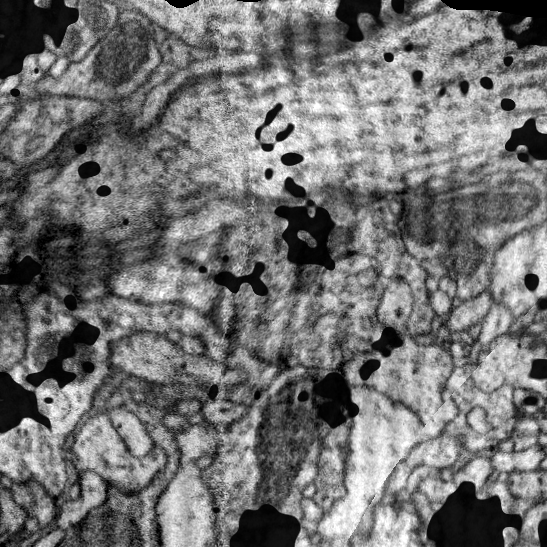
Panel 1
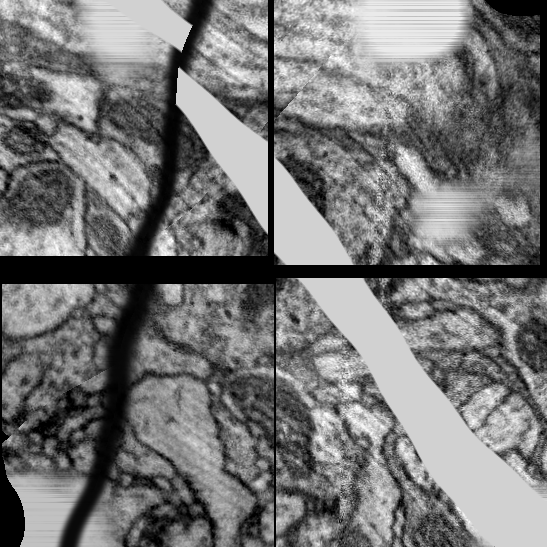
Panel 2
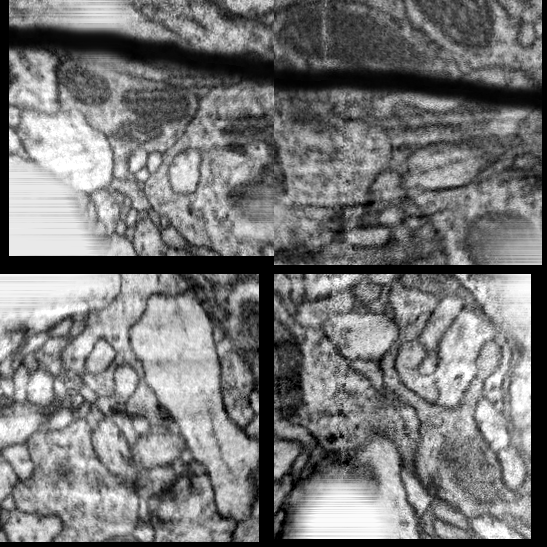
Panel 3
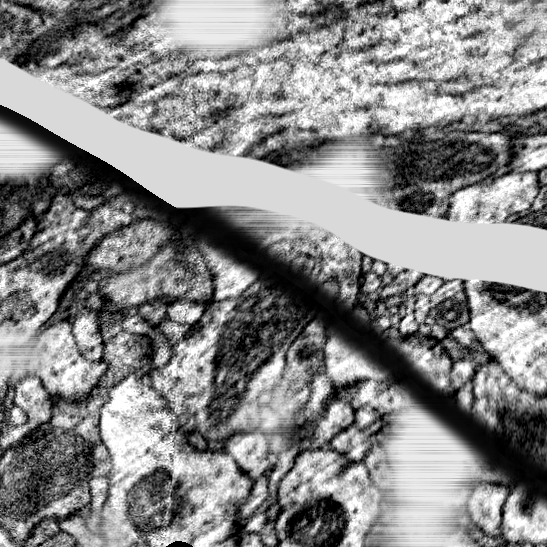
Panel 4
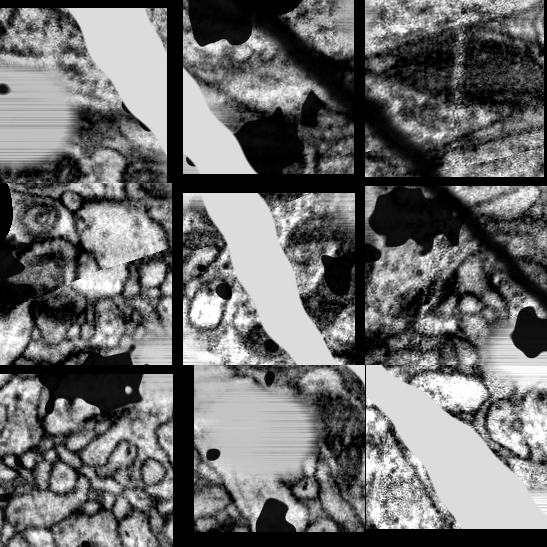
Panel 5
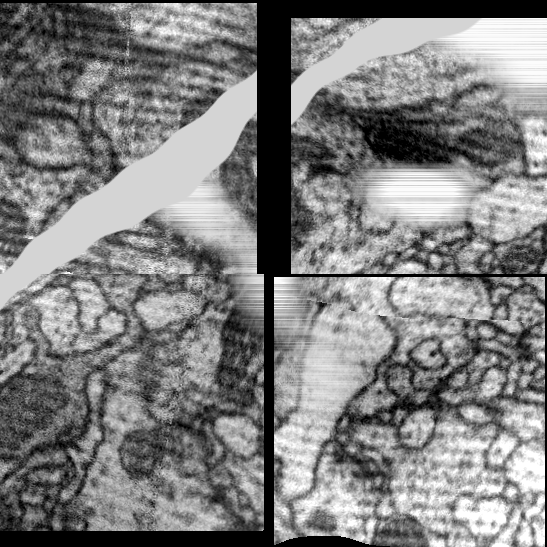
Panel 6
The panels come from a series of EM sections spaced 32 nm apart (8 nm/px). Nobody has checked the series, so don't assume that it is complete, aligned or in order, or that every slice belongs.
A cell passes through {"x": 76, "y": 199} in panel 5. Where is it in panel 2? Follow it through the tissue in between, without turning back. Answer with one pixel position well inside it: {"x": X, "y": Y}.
{"x": 45, "y": 122}

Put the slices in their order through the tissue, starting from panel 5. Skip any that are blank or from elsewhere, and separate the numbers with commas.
5, 3, 6, 2, 1, 4

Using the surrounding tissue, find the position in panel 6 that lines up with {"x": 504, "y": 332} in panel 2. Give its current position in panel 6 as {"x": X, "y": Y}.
{"x": 35, "y": 220}

